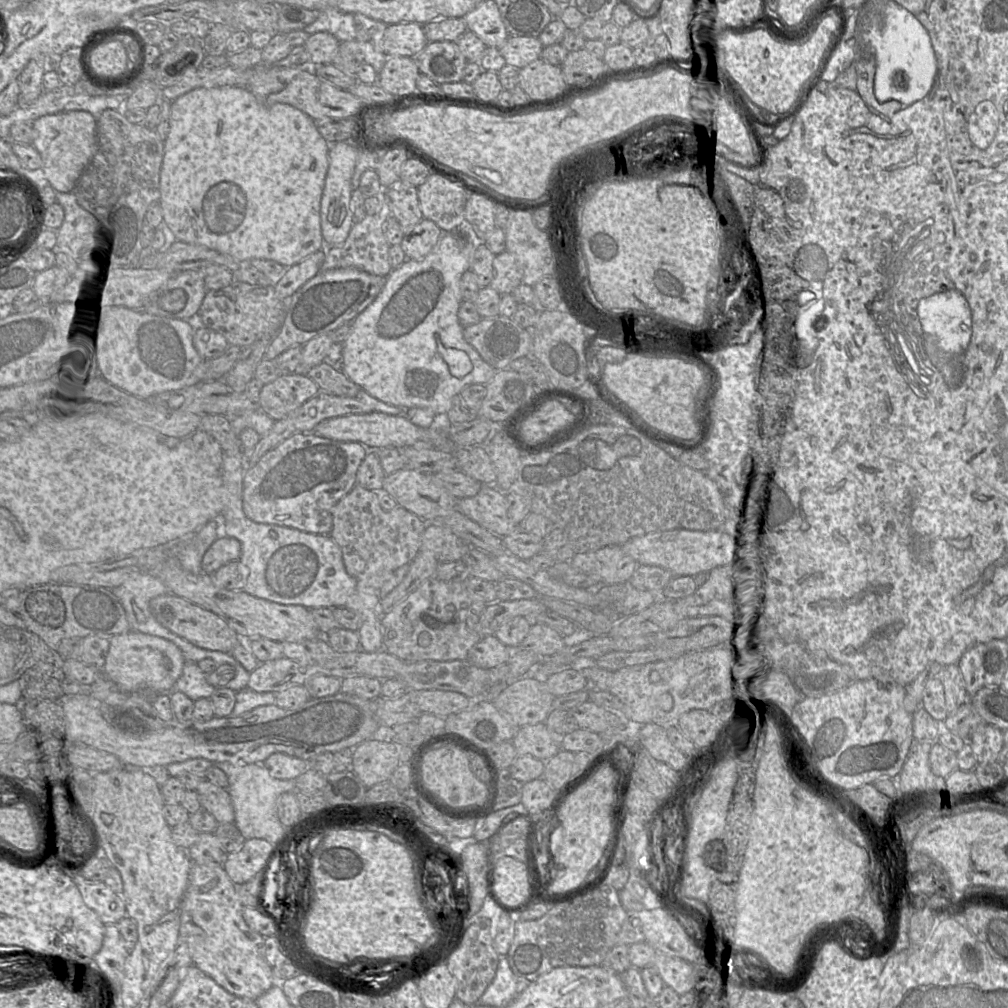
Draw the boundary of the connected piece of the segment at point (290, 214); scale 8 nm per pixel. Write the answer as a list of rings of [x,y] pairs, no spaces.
[[[207,87],[191,90],[171,102],[169,124],[160,169],[158,204],[162,210],[163,220],[171,231],[172,240],[202,245],[229,255],[240,263],[248,263],[255,258],[268,259],[287,268],[326,247],[321,230],[320,207],[329,167],[330,144],[322,137],[314,120],[307,114],[286,103],[263,105],[245,87]]]

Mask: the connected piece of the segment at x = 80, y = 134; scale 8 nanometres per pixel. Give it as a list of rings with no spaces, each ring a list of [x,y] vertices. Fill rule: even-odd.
[[[85,111],[45,115],[31,123],[32,146],[41,156],[41,170],[55,192],[69,193],[96,152],[96,118]]]

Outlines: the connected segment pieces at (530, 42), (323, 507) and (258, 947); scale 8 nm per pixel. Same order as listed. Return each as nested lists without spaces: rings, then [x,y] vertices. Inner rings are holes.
[[[508,37],[500,51],[506,65],[520,70],[539,59],[543,48],[537,37]]]
[[[296,432],[264,454],[256,464],[246,466],[244,513],[256,523],[330,535],[334,506],[357,484],[358,468],[366,455],[379,449],[359,442],[332,440],[313,432]]]
[[[193,864],[188,887],[181,903],[180,941],[185,942],[193,965],[212,978],[230,994],[257,1000],[275,985],[273,968],[264,955],[265,937],[251,930],[243,917],[243,905],[237,895],[237,886],[228,877],[223,864]]]

